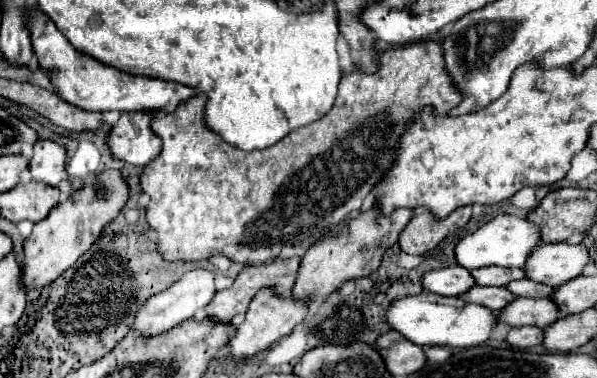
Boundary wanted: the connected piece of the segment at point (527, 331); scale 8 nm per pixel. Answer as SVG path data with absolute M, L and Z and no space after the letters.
M513 327L507 333L505 341L515 349L529 349L529 347L541 345L543 329L539 329L539 327Z

